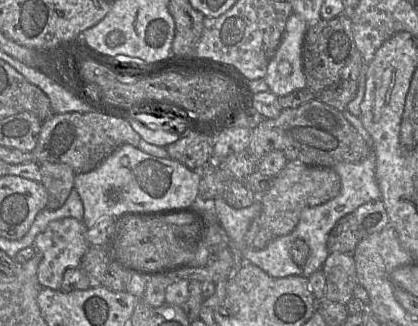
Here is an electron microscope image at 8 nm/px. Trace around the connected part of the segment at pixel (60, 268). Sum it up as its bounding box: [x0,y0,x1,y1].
[33,218,89,290]

